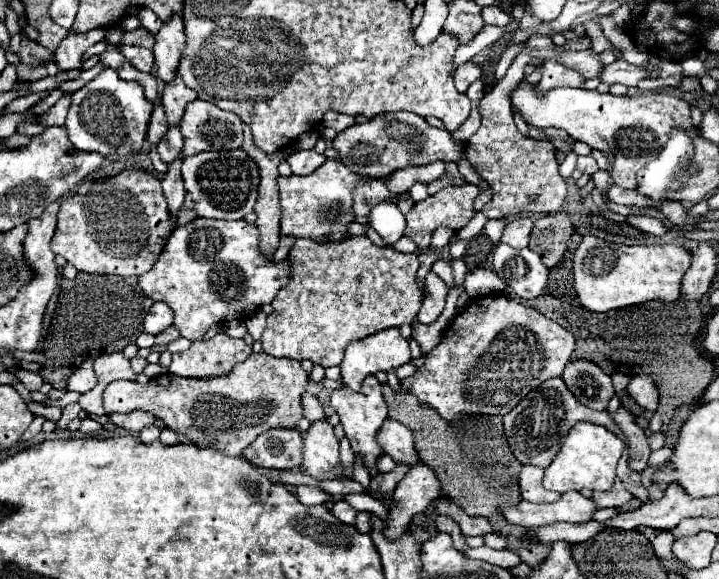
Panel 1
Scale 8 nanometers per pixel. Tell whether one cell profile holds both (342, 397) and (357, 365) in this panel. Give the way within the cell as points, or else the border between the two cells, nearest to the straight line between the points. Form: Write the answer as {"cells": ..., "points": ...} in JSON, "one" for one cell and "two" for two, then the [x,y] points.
{"cells":"two","points":[[340,380],[344,382],[344,384],[347,384],[352,390],[360,391],[362,382],[370,374],[375,375]]}

